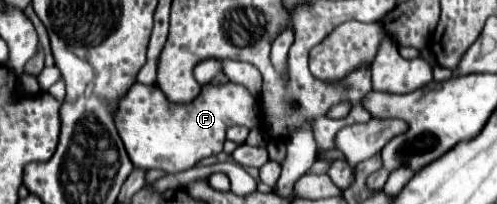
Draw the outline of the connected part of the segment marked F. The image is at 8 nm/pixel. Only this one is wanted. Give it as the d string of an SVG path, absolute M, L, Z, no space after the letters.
M135 82L127 94L119 100L117 104L117 112L115 112L115 126L117 132L125 144L125 150L133 162L135 168L161 168L169 174L181 172L181 170L189 170L193 168L199 160L219 154L223 150L223 142L225 142L225 132L231 126L247 126L247 128L257 128L261 122L261 112L259 112L259 104L253 98L253 94L249 94L249 90L245 86L239 84L205 84L199 92L199 96L191 102L171 102L161 88L157 88L157 84L145 86Z

